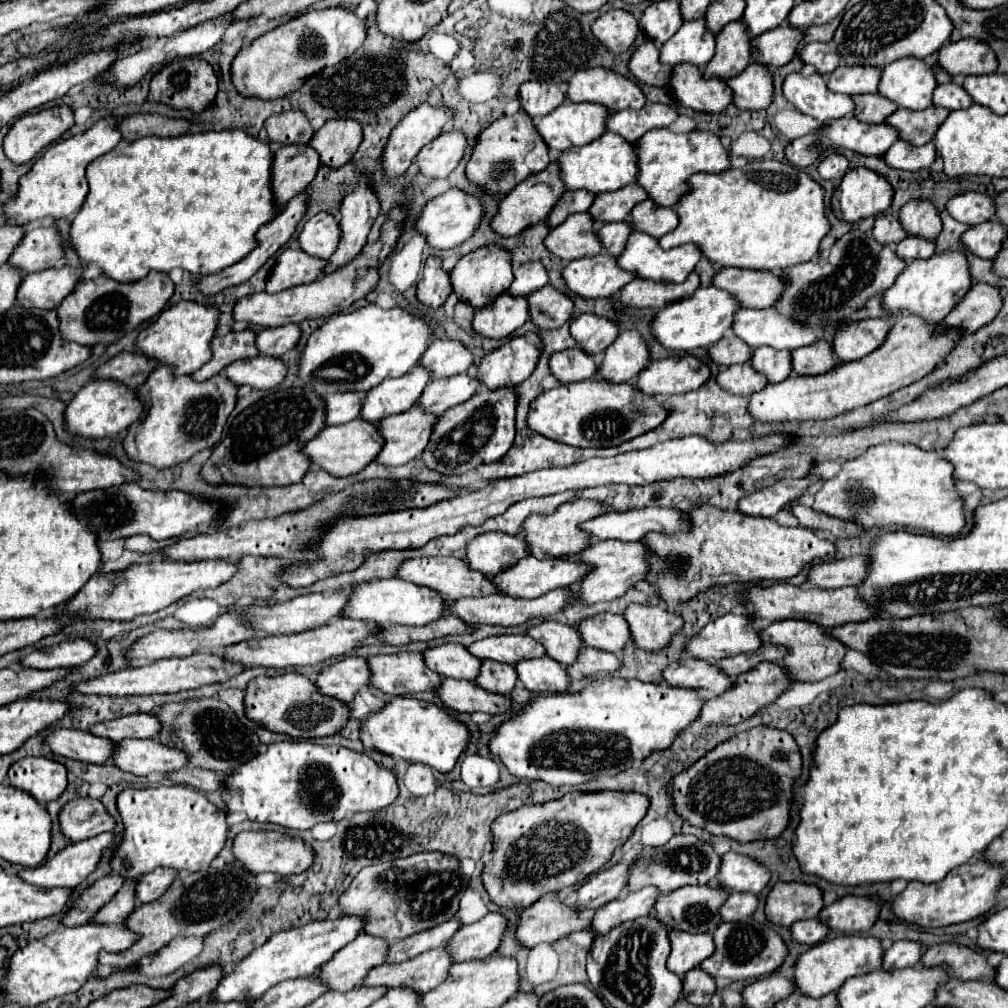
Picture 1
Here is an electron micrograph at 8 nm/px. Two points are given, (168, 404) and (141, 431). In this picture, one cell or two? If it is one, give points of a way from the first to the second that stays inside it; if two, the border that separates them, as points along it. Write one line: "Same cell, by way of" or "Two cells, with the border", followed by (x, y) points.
Same cell, by way of (158, 419)

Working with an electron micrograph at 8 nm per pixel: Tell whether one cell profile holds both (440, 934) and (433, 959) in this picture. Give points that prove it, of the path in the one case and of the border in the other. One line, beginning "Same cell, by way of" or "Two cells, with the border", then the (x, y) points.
Two cells, with the border (386, 963), (403, 962), (428, 950), (435, 950), (436, 948), (446, 946)

